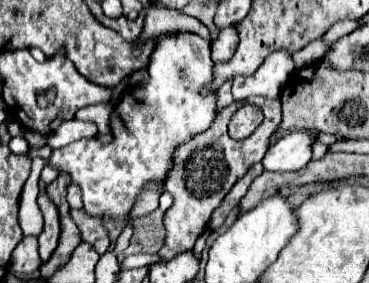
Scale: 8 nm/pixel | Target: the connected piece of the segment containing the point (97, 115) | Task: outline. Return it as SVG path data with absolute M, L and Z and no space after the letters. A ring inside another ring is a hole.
M98 104L98 106L88 106L76 112L74 118L78 120L92 120L98 124L98 132L102 134L110 134L110 112L112 112L112 104Z

